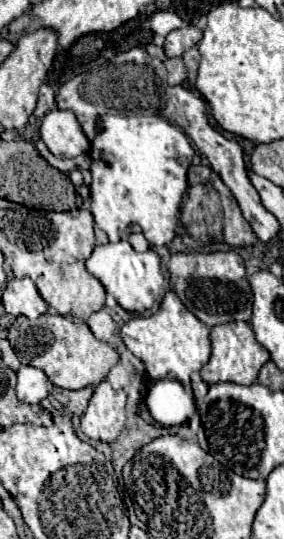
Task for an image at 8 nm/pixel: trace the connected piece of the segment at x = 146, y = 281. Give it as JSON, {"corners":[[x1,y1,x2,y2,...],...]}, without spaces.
{"corners":[[128,241,98,245,88,257,86,269,104,285,106,293,112,295,118,301,118,305,126,311,142,313,150,309,156,297,162,293,164,277,162,277,162,267,160,267,160,255,154,249,138,253]]}

